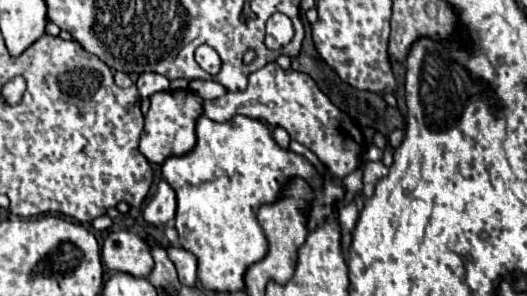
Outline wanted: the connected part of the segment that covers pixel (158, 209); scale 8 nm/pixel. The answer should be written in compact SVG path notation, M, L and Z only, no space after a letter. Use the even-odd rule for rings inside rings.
M165 180L159 182L157 192L143 210L143 216L155 226L165 226L171 220L175 220L175 192Z

